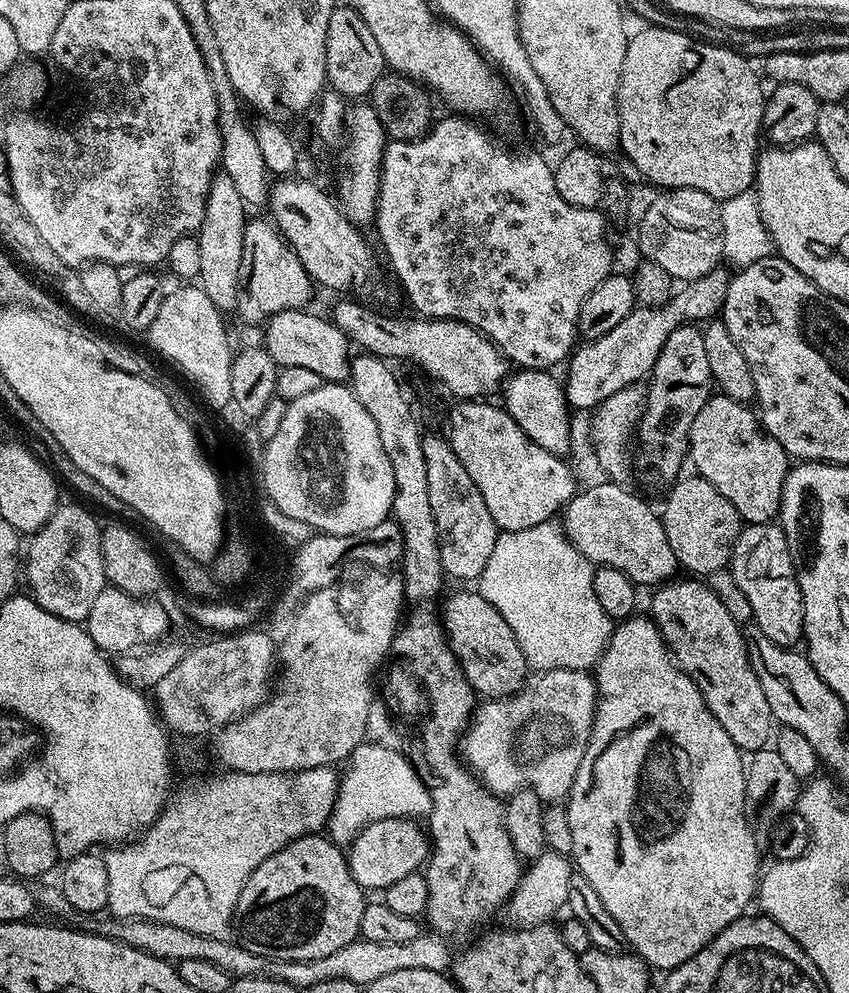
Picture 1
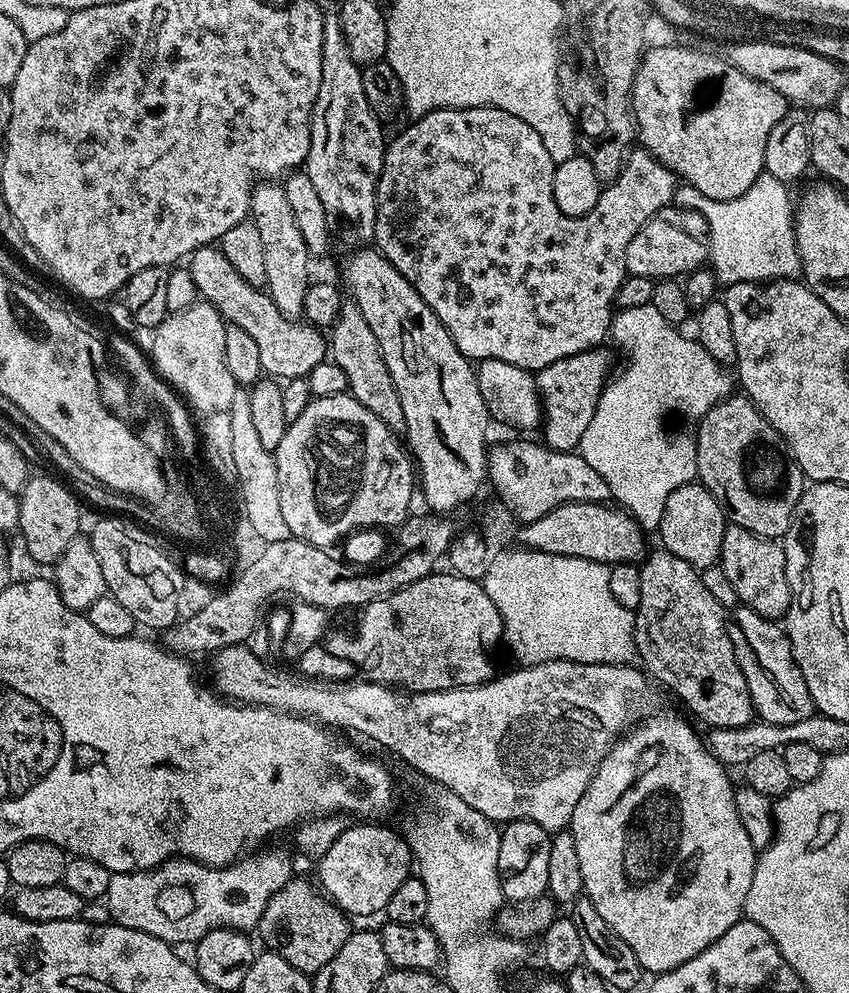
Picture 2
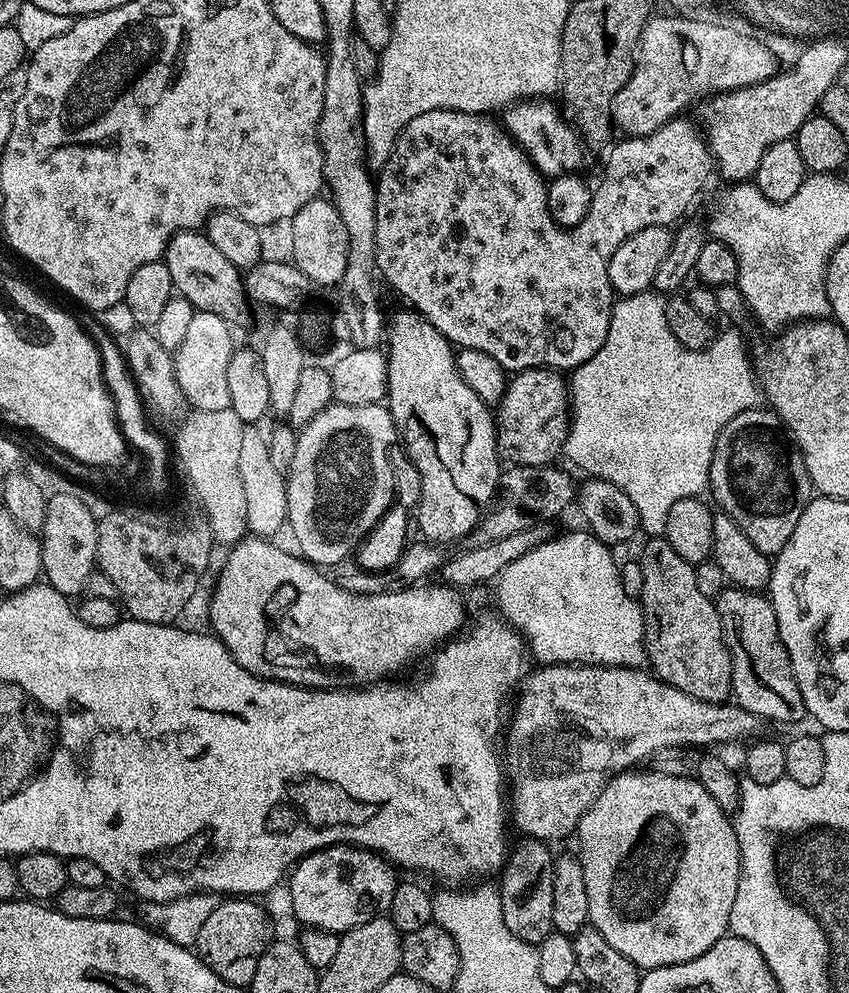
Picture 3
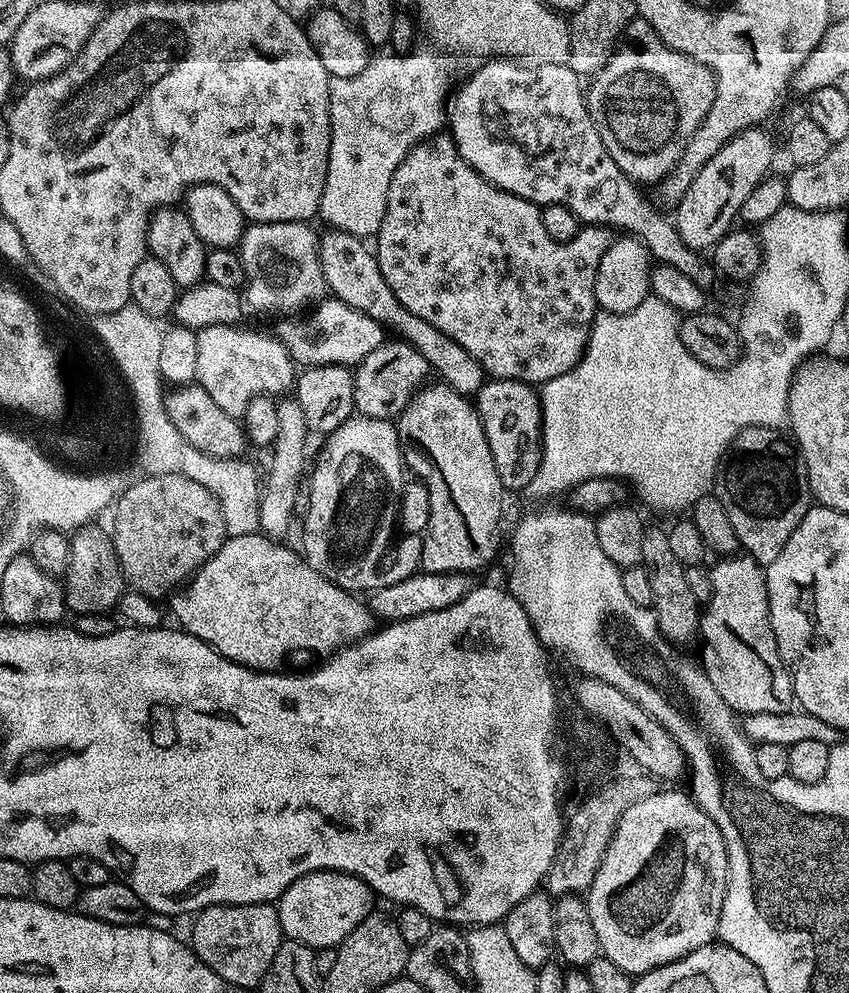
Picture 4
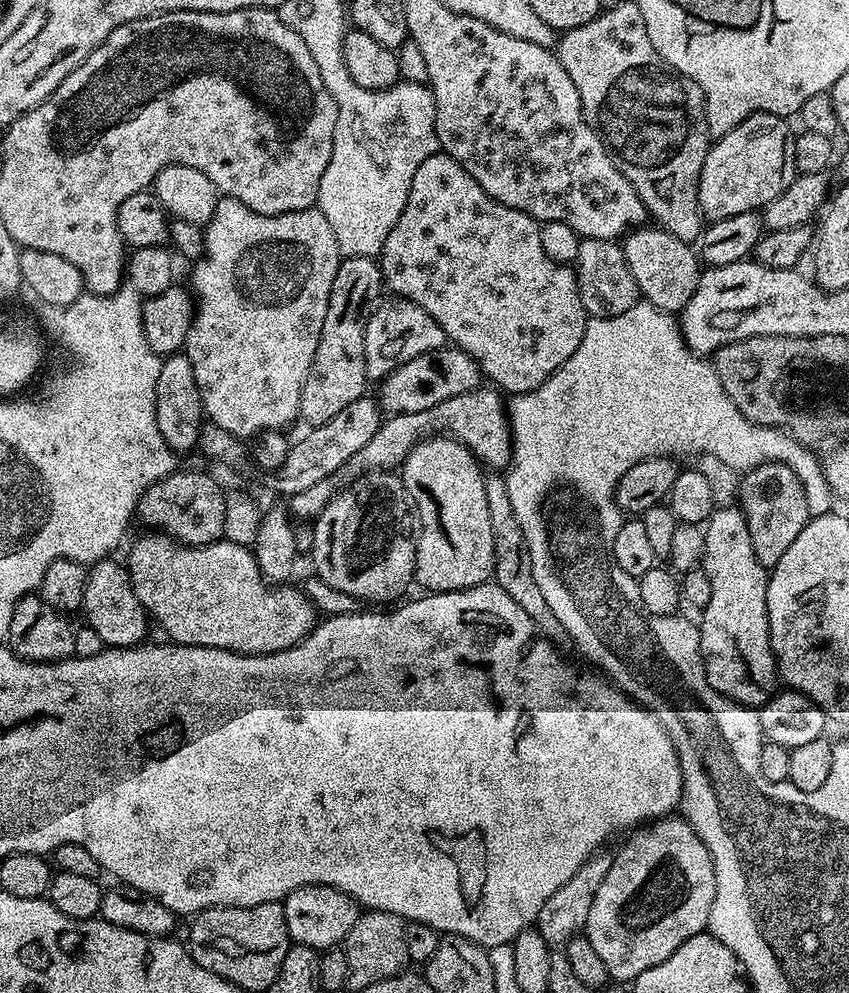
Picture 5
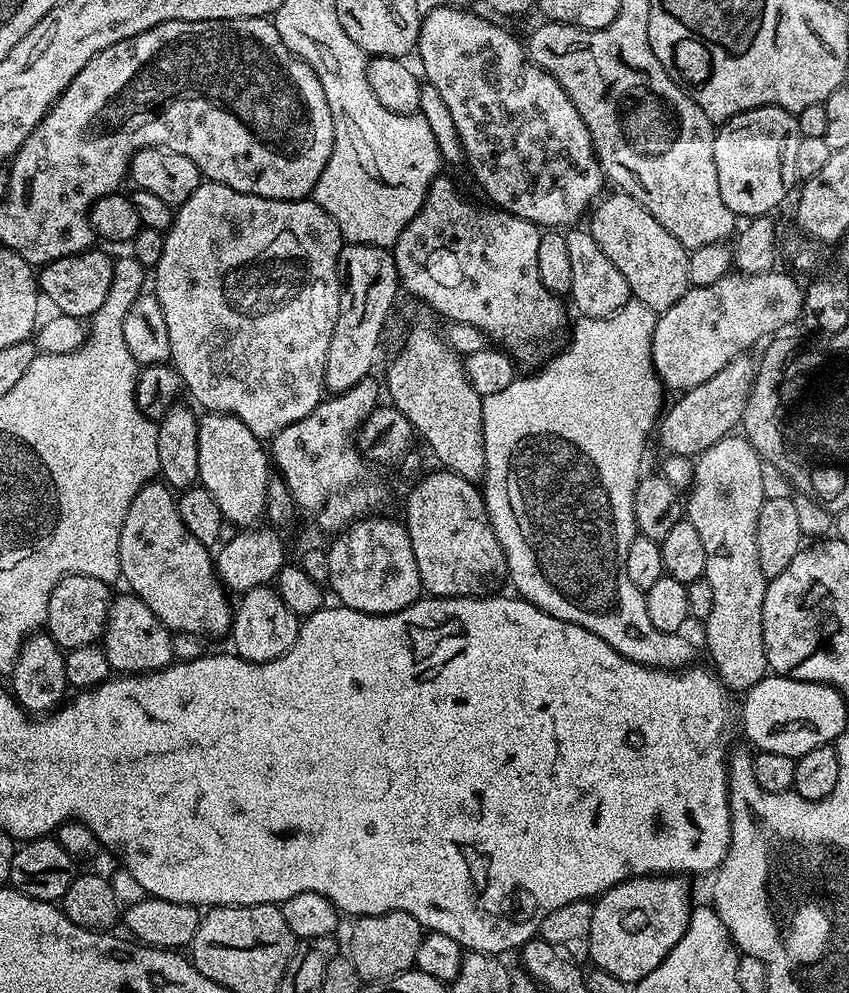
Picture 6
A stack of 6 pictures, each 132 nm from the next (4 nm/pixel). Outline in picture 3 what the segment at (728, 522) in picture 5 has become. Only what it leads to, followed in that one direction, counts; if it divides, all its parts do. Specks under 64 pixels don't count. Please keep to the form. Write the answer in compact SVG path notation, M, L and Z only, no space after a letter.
M728 586L714 603L724 631L724 644L732 659L732 696L735 703L764 722L798 723L804 703L792 673L786 646L780 640L771 599L756 590Z

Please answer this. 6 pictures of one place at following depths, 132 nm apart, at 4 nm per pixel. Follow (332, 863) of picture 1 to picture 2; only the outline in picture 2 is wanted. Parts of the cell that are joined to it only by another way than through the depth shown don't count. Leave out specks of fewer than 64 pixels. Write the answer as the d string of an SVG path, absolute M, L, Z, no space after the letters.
M293 878L270 898L266 910L258 925L258 933L264 939L263 947L270 952L277 952L290 966L299 972L316 973L346 942L350 935L349 917L333 904L311 879Z

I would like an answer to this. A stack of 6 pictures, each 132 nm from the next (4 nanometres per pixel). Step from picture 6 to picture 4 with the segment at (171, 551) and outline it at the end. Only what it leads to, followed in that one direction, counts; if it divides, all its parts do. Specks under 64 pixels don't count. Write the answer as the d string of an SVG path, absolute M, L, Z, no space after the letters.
M260 532L254 534L242 534L241 536L228 536L224 545L190 577L190 579L171 597L172 612L176 615L175 623L185 632L189 632L194 638L205 640L215 652L221 654L243 668L250 668L258 672L271 672L279 669L280 664L287 658L288 652L324 652L331 654L338 652L342 648L347 648L349 644L356 643L357 640L364 639L374 628L374 615L367 605L361 599L358 599L353 593L346 591L345 588L339 588L334 582L330 582L318 570L314 570L304 559L299 551L291 552L284 545L284 542L277 542L271 536L265 536Z

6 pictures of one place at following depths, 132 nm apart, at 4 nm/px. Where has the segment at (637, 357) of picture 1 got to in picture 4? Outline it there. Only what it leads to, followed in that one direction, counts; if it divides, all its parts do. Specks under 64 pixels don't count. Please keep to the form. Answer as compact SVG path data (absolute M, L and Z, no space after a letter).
M489 379L476 391L476 412L494 454L494 470L509 491L527 489L540 465L540 397L537 389L521 380Z

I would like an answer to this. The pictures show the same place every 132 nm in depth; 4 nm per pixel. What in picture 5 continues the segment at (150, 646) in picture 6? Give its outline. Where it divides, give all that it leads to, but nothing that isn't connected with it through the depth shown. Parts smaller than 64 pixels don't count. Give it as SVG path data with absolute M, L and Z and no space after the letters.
M105 558L96 561L87 569L88 581L84 595L82 616L85 616L87 627L95 630L102 638L104 645L110 648L132 648L147 637L150 617L138 602L130 574L123 563L116 558Z

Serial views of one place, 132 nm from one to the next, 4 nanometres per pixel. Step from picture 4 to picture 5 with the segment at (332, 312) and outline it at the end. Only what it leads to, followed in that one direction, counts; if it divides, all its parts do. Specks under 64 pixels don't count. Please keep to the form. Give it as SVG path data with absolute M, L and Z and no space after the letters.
M381 299L367 314L365 322L365 374L372 382L379 382L398 366L410 362L427 352L445 347L446 337L442 326L409 300Z

